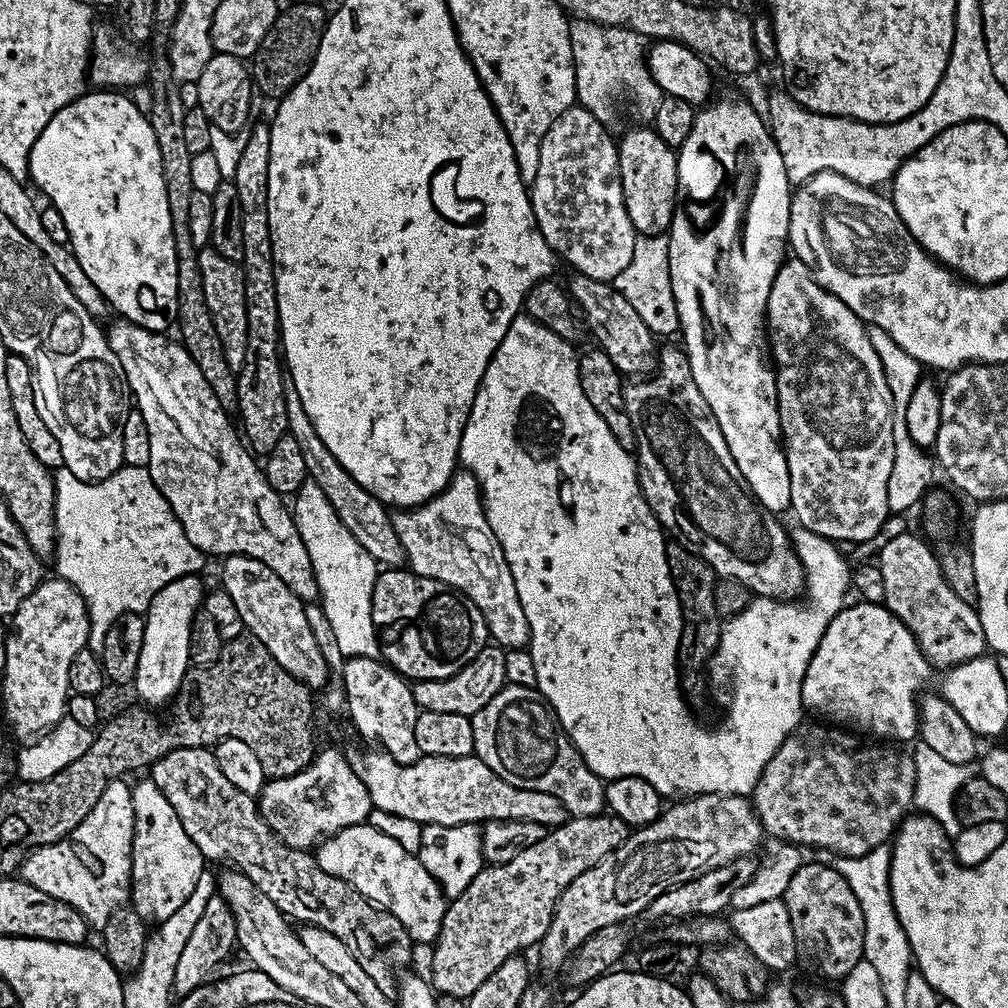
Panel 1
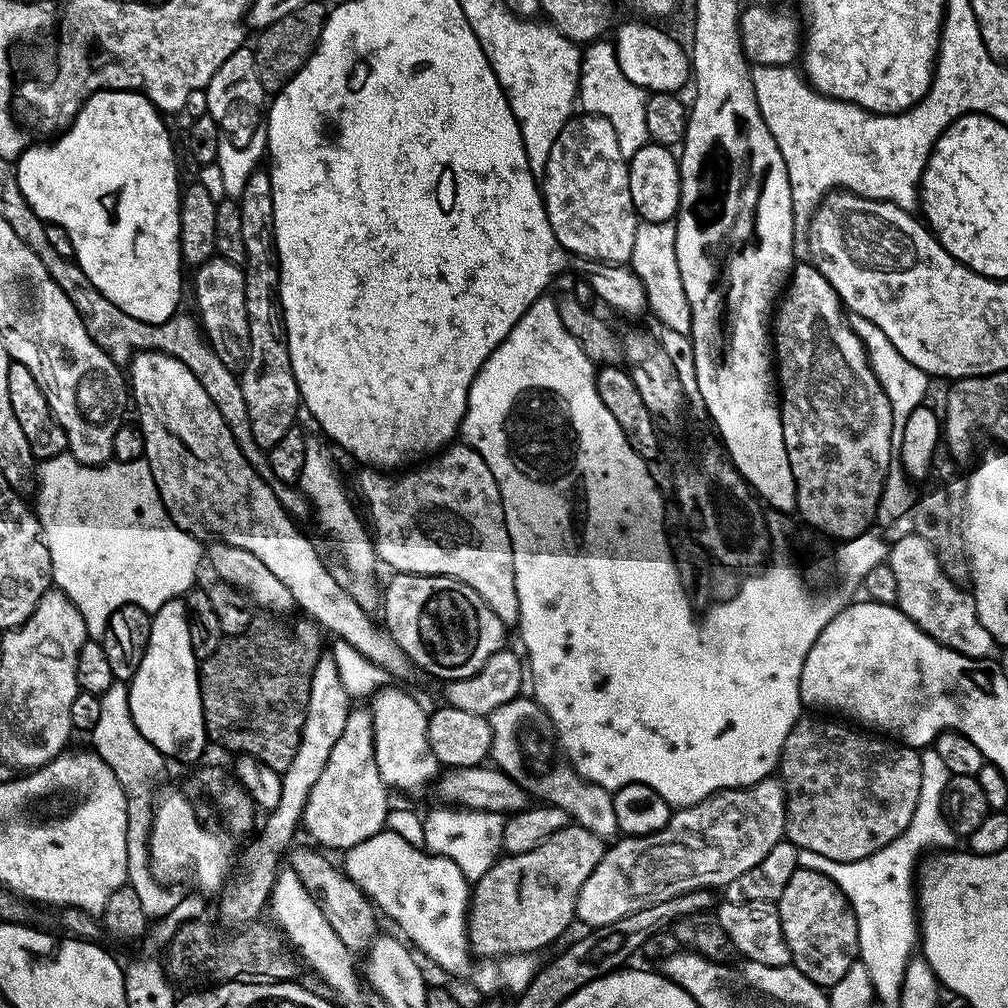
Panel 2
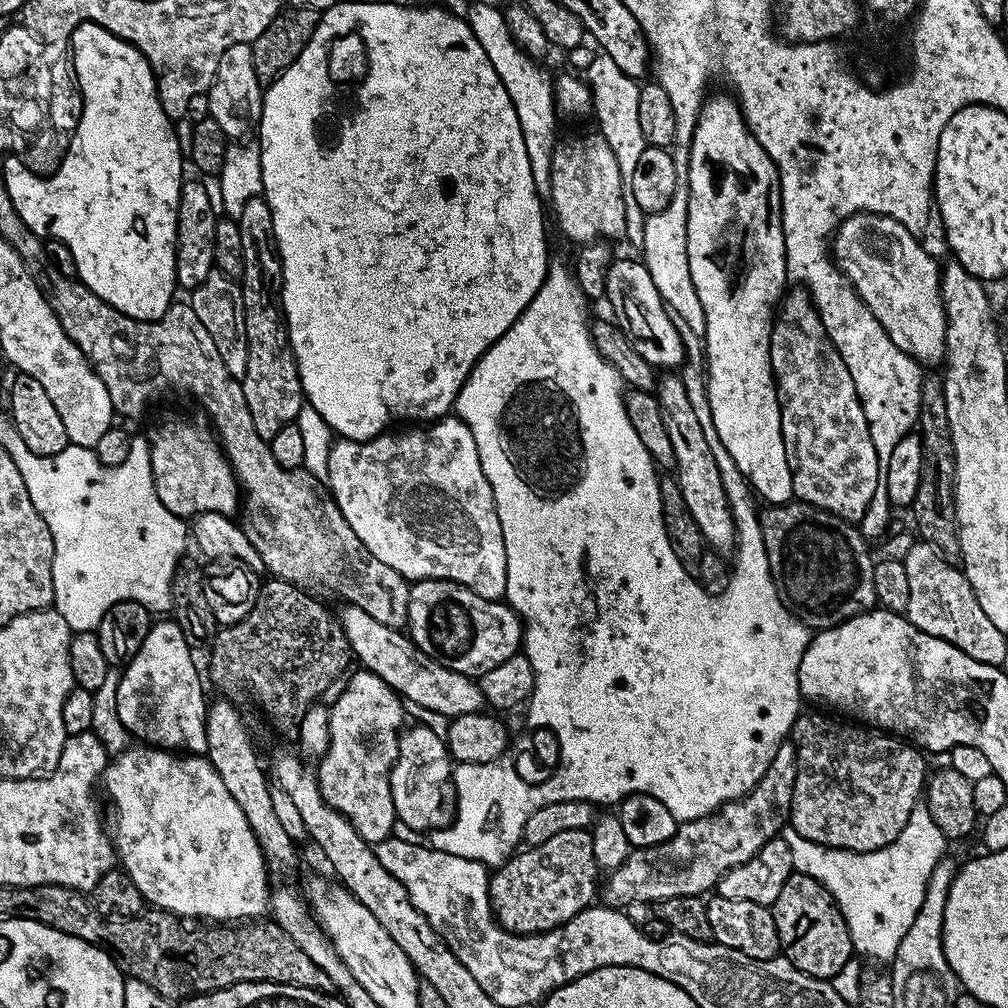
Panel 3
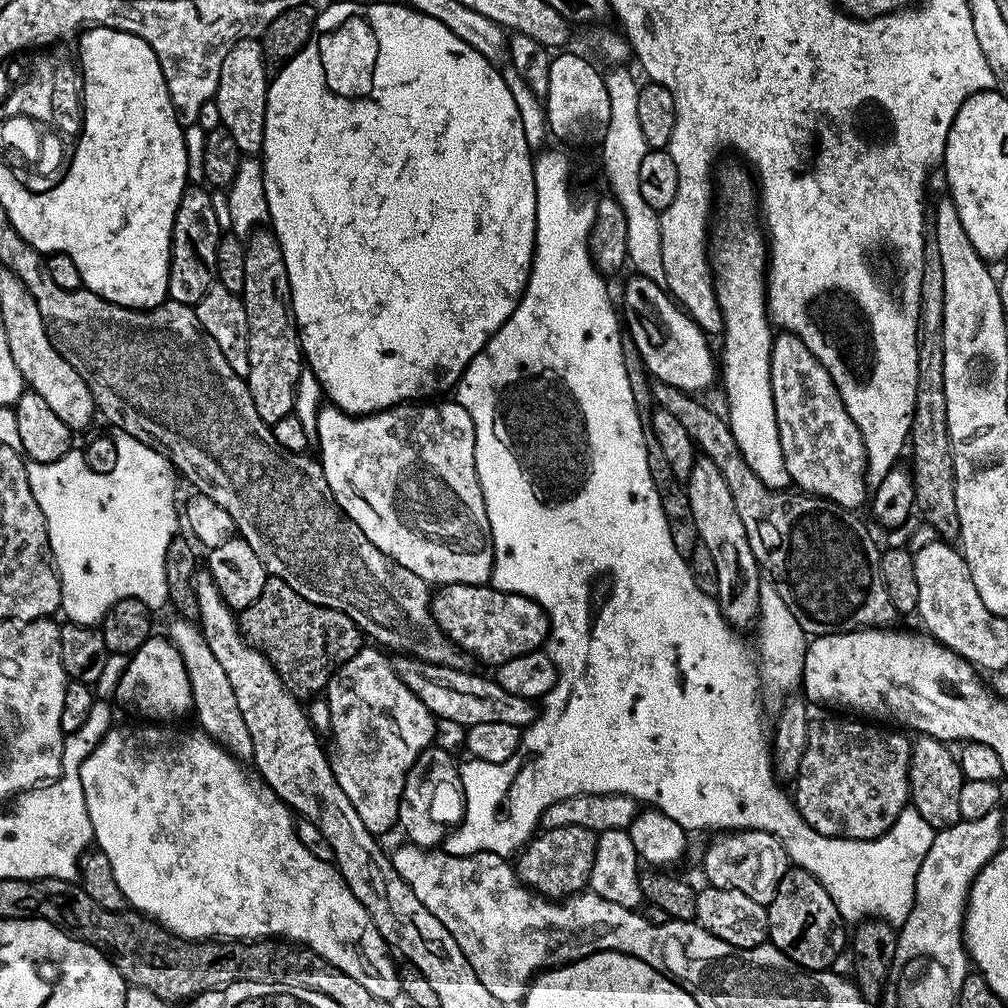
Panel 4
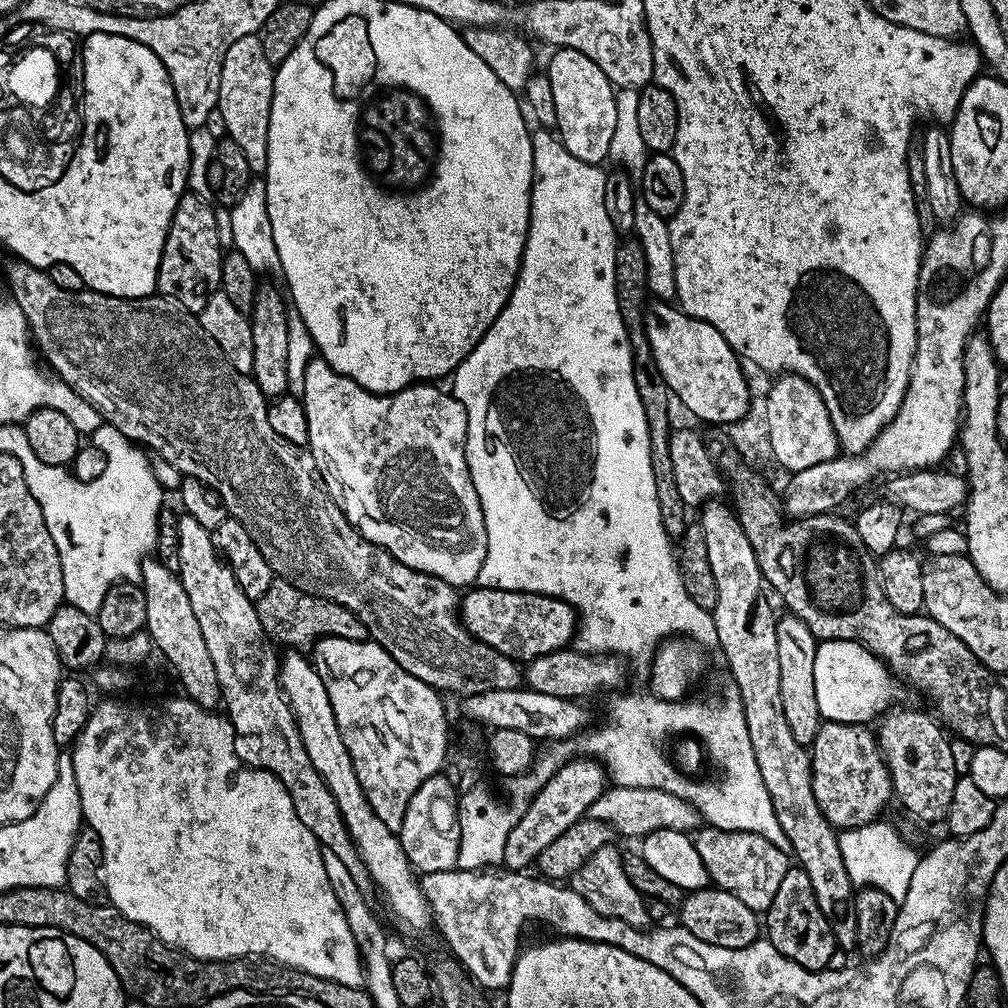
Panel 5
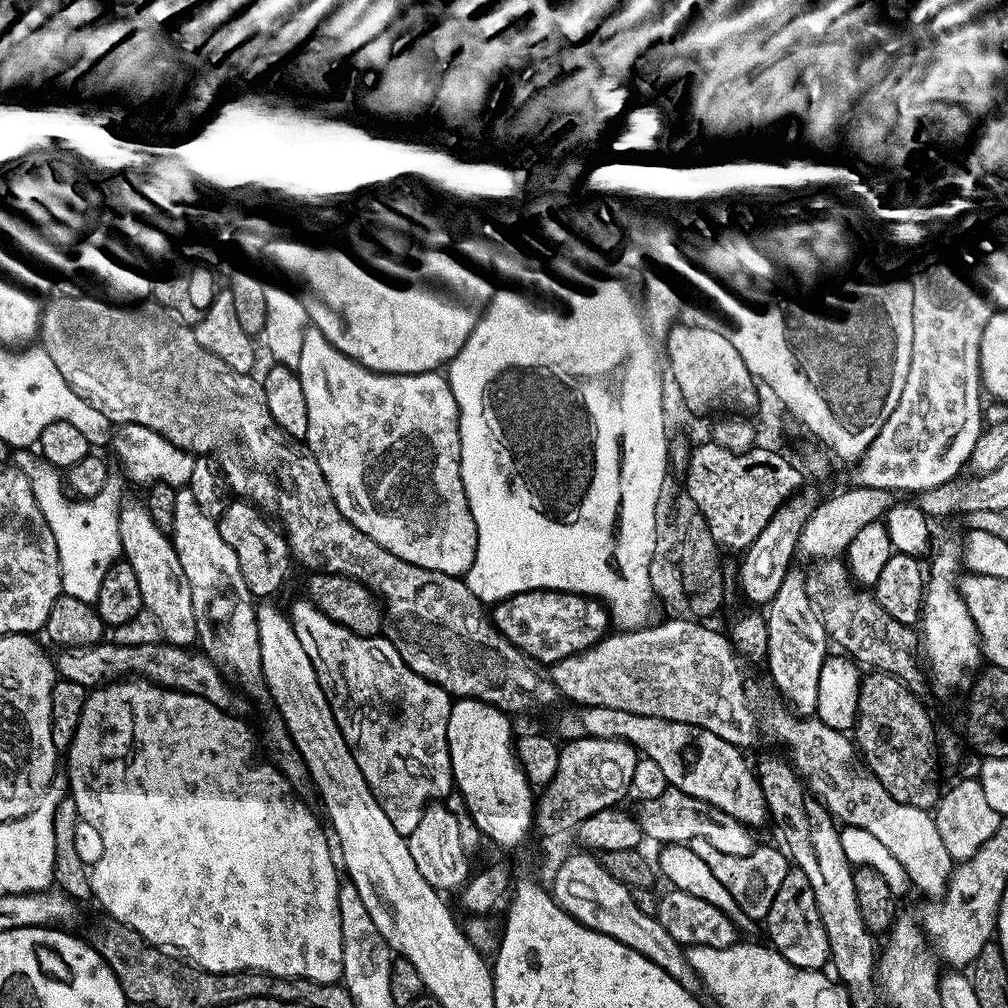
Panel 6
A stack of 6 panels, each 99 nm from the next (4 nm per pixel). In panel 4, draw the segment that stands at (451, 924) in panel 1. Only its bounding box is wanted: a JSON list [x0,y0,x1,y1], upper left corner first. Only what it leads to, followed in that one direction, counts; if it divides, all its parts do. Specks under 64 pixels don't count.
[514,826,597,898]

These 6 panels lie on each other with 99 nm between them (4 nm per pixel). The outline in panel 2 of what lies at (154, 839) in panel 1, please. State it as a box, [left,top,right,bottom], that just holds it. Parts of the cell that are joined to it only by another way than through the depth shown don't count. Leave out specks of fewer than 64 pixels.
[90,680,182,918]

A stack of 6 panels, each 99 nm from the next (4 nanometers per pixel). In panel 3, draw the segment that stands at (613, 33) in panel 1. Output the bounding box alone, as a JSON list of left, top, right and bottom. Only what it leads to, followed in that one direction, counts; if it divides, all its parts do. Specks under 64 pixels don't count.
[586,54,646,174]

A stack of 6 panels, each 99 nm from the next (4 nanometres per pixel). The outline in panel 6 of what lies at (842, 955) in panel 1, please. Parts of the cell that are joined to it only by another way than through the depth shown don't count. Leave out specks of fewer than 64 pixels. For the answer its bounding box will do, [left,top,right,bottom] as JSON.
[766,867,830,970]

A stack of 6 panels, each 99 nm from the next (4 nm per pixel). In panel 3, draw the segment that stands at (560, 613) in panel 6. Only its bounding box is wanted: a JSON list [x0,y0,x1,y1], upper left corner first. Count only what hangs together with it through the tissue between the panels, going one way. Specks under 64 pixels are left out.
[406,580,522,678]

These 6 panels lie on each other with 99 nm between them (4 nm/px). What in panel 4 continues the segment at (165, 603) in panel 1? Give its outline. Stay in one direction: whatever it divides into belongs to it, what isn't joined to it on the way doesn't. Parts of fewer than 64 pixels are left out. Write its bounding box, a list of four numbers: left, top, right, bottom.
[116,634,192,722]

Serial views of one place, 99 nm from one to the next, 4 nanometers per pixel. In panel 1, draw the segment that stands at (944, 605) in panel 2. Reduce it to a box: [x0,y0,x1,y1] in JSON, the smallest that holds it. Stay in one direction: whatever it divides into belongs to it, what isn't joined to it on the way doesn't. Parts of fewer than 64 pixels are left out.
[878,532,985,670]

